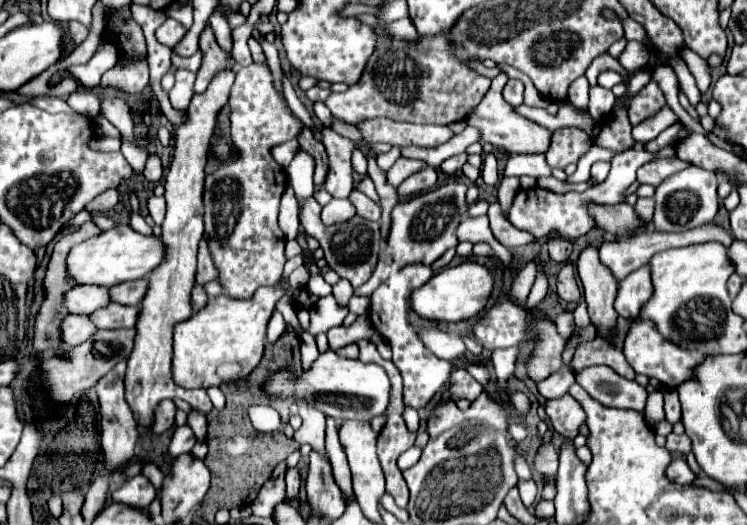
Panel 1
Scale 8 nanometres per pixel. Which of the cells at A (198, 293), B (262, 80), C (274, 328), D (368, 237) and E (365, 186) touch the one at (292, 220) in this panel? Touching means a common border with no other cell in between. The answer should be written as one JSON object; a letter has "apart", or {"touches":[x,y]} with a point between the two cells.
{"A":"apart","B":{"touches":[278,212]},"C":"apart","D":{"touches":[298,216]},"E":"apart"}

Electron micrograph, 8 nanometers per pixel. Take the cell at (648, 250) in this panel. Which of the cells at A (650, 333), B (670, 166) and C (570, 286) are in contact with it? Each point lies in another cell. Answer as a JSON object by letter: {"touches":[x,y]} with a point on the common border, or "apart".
{"A":"apart","B":"apart","C":"apart"}

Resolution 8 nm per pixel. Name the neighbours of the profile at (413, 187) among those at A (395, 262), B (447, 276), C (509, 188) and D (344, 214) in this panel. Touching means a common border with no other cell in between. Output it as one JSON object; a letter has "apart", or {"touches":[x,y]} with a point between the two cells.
{"A":{"touches":[420,192]},"B":"apart","C":"apart","D":"apart"}

